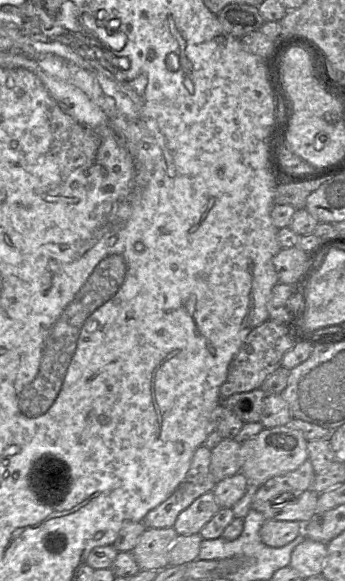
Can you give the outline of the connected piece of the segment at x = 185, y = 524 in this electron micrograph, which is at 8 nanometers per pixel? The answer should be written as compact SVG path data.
M207 492L178 515L173 528L178 535L198 534L219 509L213 492Z

